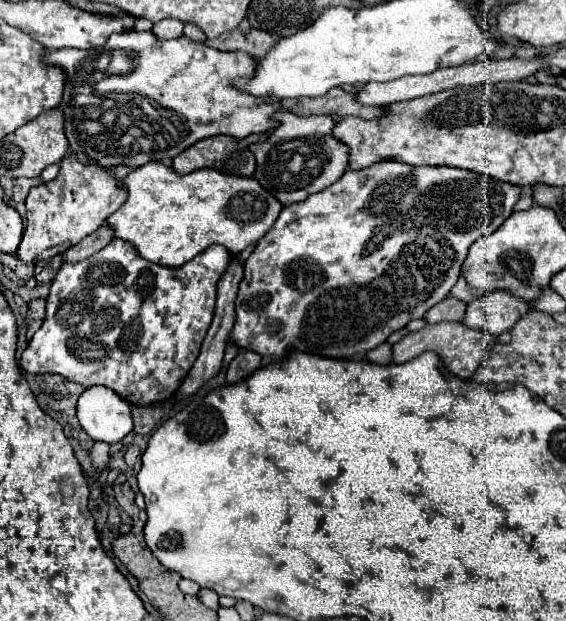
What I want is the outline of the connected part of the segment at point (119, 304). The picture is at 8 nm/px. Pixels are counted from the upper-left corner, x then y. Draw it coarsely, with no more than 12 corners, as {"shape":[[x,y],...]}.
{"shape":[[112,240],[64,262],[32,374],[168,400],[230,252],[178,268]]}

